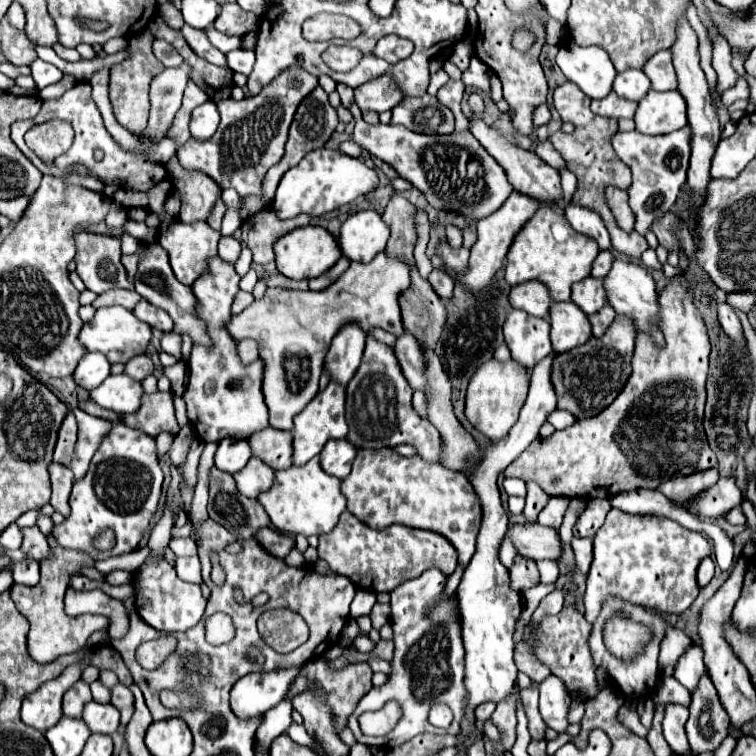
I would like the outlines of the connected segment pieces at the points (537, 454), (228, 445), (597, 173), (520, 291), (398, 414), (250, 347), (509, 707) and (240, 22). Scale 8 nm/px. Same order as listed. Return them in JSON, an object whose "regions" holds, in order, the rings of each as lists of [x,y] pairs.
{"regions":[[[[681,272],[673,276],[673,280],[659,292],[659,330],[663,332],[665,346],[659,348],[651,336],[643,332],[637,334],[635,356],[631,362],[633,374],[627,386],[615,398],[615,402],[607,406],[603,414],[587,420],[577,420],[575,426],[557,430],[551,438],[535,438],[531,446],[505,468],[505,476],[523,478],[525,482],[537,480],[541,488],[551,496],[611,498],[613,494],[625,490],[655,490],[659,484],[671,478],[717,466],[717,458],[703,430],[703,408],[707,398],[705,380],[711,344],[707,336],[707,326],[693,302],[693,290],[697,284],[697,276]]],[[[223,438],[219,442],[219,448],[215,452],[215,466],[223,472],[235,474],[239,472],[245,462],[251,458],[251,448],[247,440],[237,440],[237,438]]],[[[565,82],[563,86],[559,86],[553,94],[555,98],[555,108],[561,116],[563,122],[571,122],[575,126],[575,132],[573,134],[563,134],[561,130],[555,132],[549,140],[553,144],[553,148],[563,156],[563,160],[567,162],[567,168],[577,176],[577,182],[579,182],[579,188],[575,192],[575,198],[573,198],[573,204],[579,204],[583,208],[589,208],[593,212],[597,212],[607,230],[609,230],[609,236],[611,239],[612,248],[615,248],[617,252],[623,252],[635,260],[641,258],[641,254],[649,248],[647,246],[647,240],[641,236],[641,234],[627,234],[623,232],[617,224],[615,224],[615,218],[611,214],[611,210],[607,208],[605,204],[605,198],[603,198],[603,190],[607,186],[617,186],[621,190],[627,188],[627,184],[632,182],[632,173],[630,168],[615,154],[613,148],[603,148],[603,144],[611,144],[611,136],[617,132],[617,120],[611,120],[611,118],[601,118],[597,114],[591,112],[589,104],[591,100],[573,84],[573,82]]],[[[523,282],[515,288],[511,288],[509,292],[509,302],[513,308],[525,310],[531,316],[541,316],[547,318],[549,314],[549,306],[551,306],[551,298],[547,294],[547,286],[543,286],[541,282]]],[[[367,336],[365,354],[359,370],[347,384],[345,396],[345,416],[349,434],[347,440],[357,448],[383,448],[383,446],[399,446],[413,444],[419,450],[419,456],[425,462],[441,464],[443,454],[443,438],[431,426],[431,422],[423,420],[411,404],[411,386],[401,372],[399,360],[391,346]]],[[[245,340],[245,342],[237,344],[237,354],[239,354],[239,358],[241,358],[243,364],[251,364],[253,360],[259,358],[259,348],[255,346],[255,342]]],[[[511,694],[511,698],[507,698],[507,702],[497,704],[497,710],[493,712],[491,722],[499,728],[499,732],[501,732],[501,744],[505,746],[505,750],[511,750],[511,746],[515,742],[515,726],[517,726],[517,718],[515,718],[515,694]]],[[[223,4],[217,20],[213,26],[227,34],[227,36],[245,36],[248,32],[256,31],[258,28],[259,17],[253,12],[245,12],[239,8],[239,4]]]]}

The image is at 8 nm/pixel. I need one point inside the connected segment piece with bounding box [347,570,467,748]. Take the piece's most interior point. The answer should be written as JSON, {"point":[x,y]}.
{"point":[428,664]}

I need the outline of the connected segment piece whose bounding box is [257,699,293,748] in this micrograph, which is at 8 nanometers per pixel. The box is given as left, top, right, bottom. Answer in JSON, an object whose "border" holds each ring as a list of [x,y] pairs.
{"border":[[[284,699],[283,702],[279,702],[275,708],[271,708],[267,714],[265,714],[265,720],[263,724],[259,726],[257,730],[257,740],[261,746],[269,748],[271,742],[281,736],[292,723],[293,706],[291,700]]]}

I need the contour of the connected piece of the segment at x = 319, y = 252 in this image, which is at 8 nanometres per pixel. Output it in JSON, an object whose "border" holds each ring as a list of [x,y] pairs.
{"border":[[[303,226],[303,228],[295,228],[291,232],[287,232],[285,236],[281,236],[275,246],[275,264],[277,270],[293,280],[311,280],[317,278],[321,274],[325,274],[339,258],[341,258],[341,250],[335,242],[335,238],[321,226]]]}

